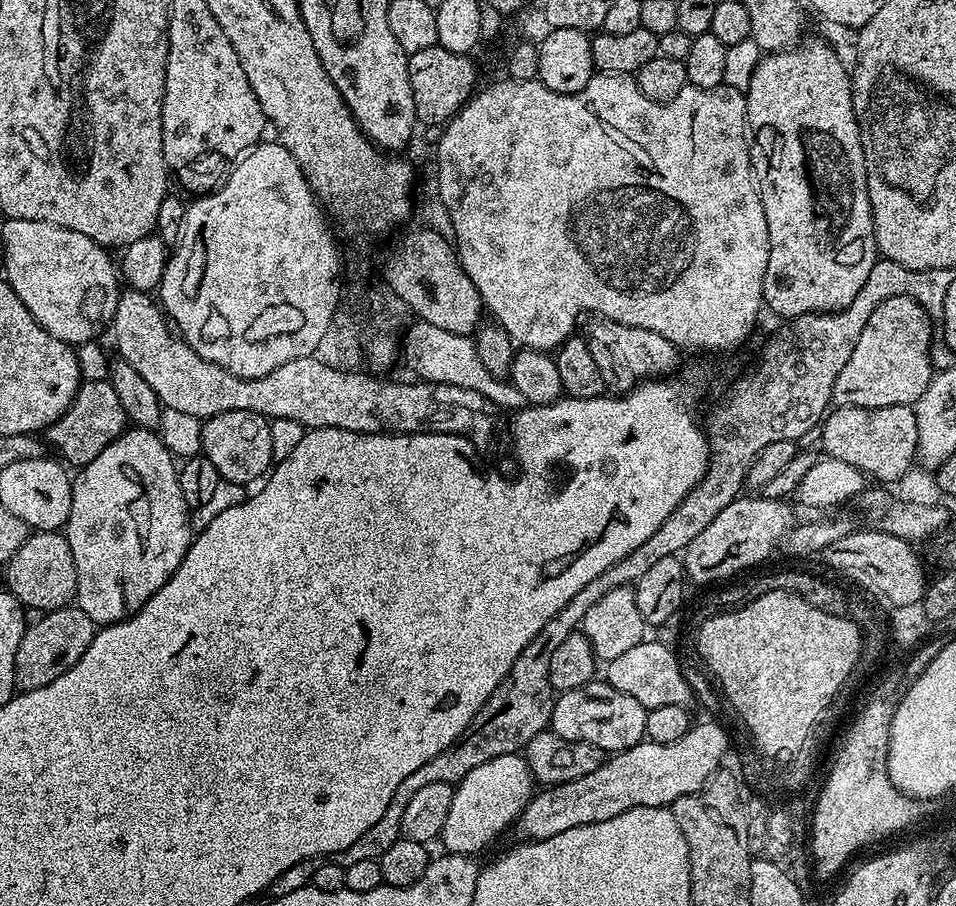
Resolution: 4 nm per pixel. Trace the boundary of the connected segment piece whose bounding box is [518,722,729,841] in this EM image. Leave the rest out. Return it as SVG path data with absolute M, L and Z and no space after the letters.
M700 722L693 723L678 742L659 744L645 738L624 752L609 755L594 774L537 791L519 818L521 837L525 841L545 840L571 828L606 822L631 808L669 807L679 796L694 794L716 775L727 748L728 736L718 725Z

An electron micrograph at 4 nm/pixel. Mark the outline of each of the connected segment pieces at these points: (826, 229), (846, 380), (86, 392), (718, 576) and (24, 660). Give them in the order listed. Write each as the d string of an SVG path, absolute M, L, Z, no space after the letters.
M823 38L817 40L801 39L799 44L793 48L786 48L782 52L769 52L761 55L757 62L753 76L749 80L746 89L744 101L746 102L746 110L748 111L747 127L750 129L750 151L752 154L752 175L756 178L756 187L760 189L760 197L762 198L762 210L766 210L766 230L770 234L770 258L766 262L766 278L764 279L764 304L776 316L784 316L780 318L791 318L793 316L801 316L802 314L810 314L811 312L839 312L840 309L850 306L850 302L854 302L854 298L858 298L858 290L862 290L862 286L866 282L866 278L870 278L870 270L876 264L878 253L876 250L876 239L874 238L874 222L872 221L872 211L870 210L870 198L868 197L868 187L866 186L866 162L864 161L864 151L862 150L862 138L858 130L858 122L854 114L854 106L852 105L852 78L850 68L845 61L840 60L838 54L831 48L827 41Z
M909 296L878 302L872 316L866 318L866 326L862 326L862 334L858 334L846 366L834 378L832 404L837 408L914 406L926 394L926 386L930 386L934 375L932 320L928 311Z
M108 379L84 380L74 394L74 402L70 402L66 414L62 414L62 418L47 428L46 440L51 447L53 444L61 452L59 455L69 465L83 466L94 462L94 458L98 458L98 454L102 454L110 442L125 432L128 423L128 415L122 410L122 402L118 402L118 394L114 394L114 386Z
M744 494L730 502L730 506L718 513L718 518L684 549L685 577L691 583L693 580L704 584L700 586L712 586L755 569L752 568L755 564L762 563L775 548L781 547L785 534L794 526L790 505L788 500L771 500L762 494Z
M75 606L59 608L53 612L45 612L35 617L37 620L27 625L22 634L22 642L18 642L16 655L16 686L21 692L38 690L42 686L50 686L54 678L66 674L70 666L74 666L86 654L90 642L96 637L98 626L82 610Z

